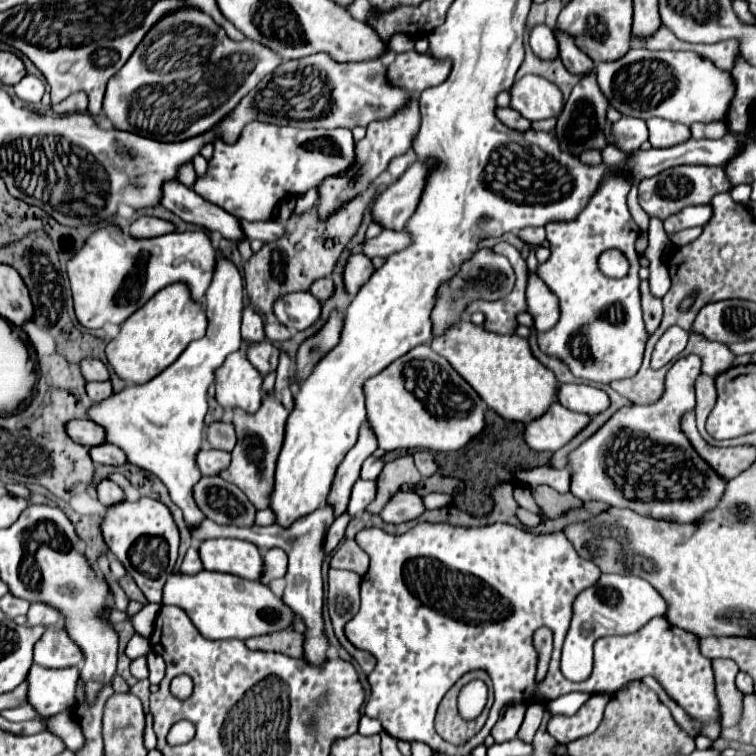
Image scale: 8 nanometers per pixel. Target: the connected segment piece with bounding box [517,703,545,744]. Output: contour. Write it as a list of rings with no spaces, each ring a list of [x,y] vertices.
[[[530,703],[527,706],[525,717],[521,724],[521,730],[519,730],[519,734],[517,734],[517,736],[523,738],[527,744],[531,744],[537,728],[539,728],[541,724],[544,711],[545,707],[542,704]]]

